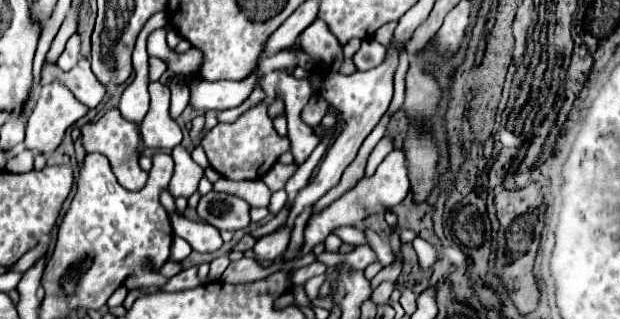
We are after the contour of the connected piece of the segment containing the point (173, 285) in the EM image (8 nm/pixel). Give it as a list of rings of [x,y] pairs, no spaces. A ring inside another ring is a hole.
[[[190,267],[190,269],[182,269],[180,275],[176,277],[170,277],[168,283],[164,287],[160,287],[160,291],[182,291],[182,289],[192,289],[192,287],[198,287],[200,281],[196,277],[198,273],[198,267]]]

